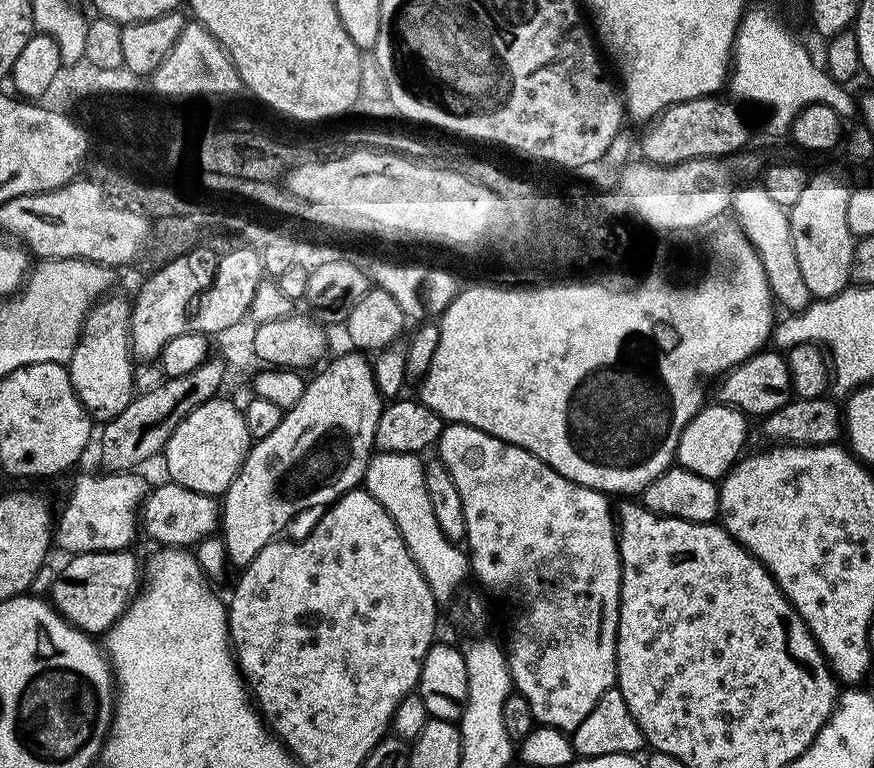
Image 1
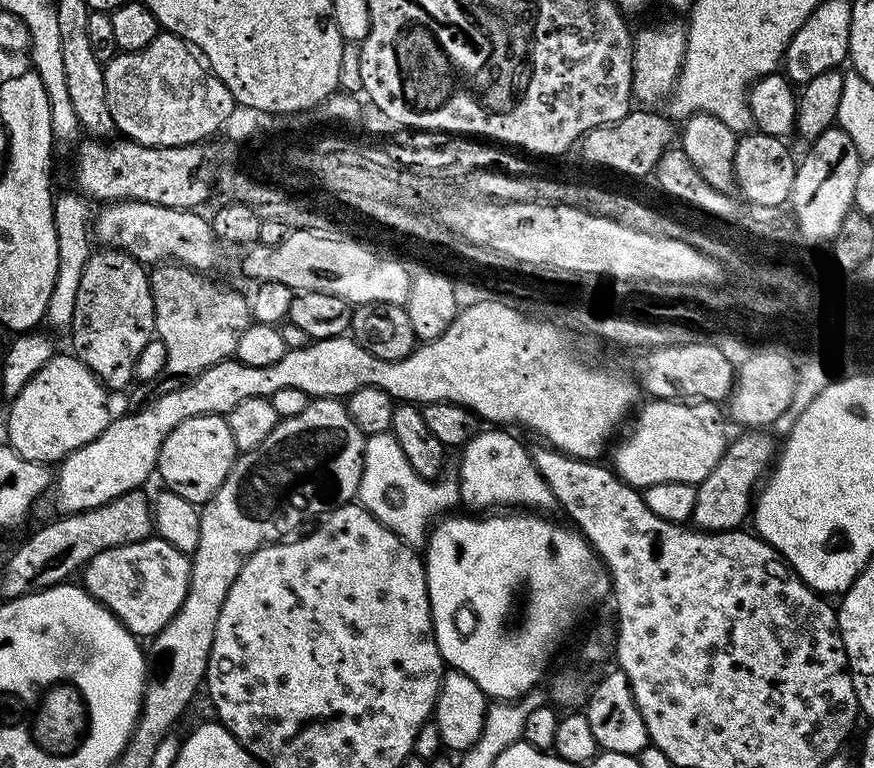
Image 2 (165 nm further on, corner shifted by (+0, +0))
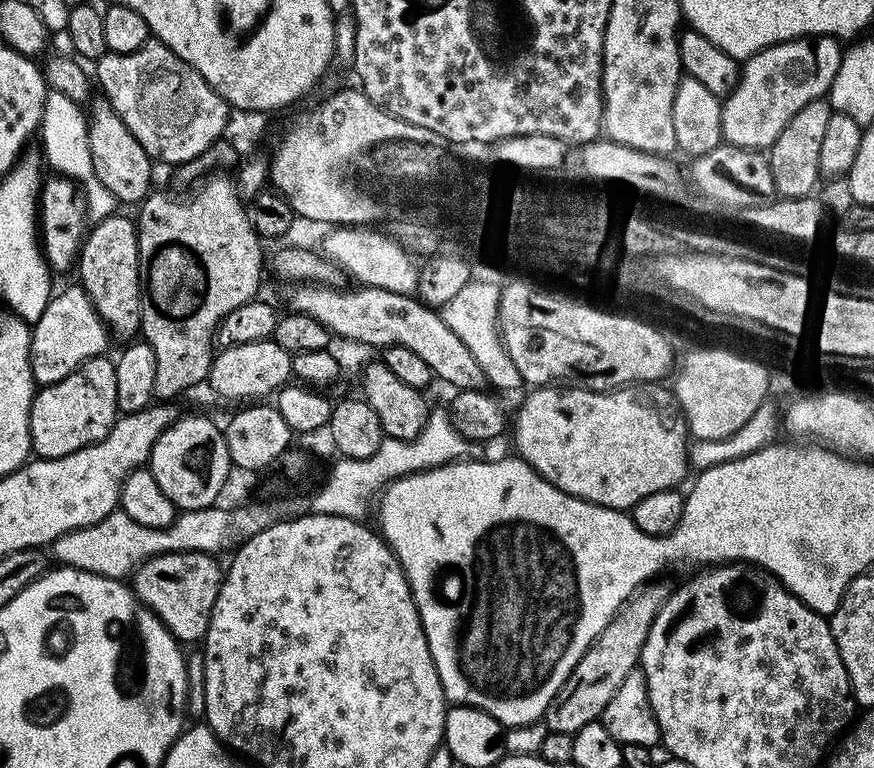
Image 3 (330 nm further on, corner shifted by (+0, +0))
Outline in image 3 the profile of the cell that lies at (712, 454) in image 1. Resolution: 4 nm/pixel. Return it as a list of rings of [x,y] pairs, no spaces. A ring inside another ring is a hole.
[[[641,382],[635,386],[614,388],[610,392],[594,392],[591,388],[579,386],[536,386],[524,400],[524,405],[514,412],[514,428],[516,424],[516,452],[519,459],[527,462],[535,472],[550,481],[558,490],[576,497],[578,500],[588,500],[592,504],[600,504],[604,508],[617,510],[630,510],[646,494],[658,494],[658,490],[679,489],[684,475],[690,472],[690,433],[688,425],[684,422],[684,416],[676,405],[676,398],[663,383]]]

